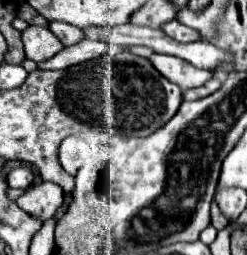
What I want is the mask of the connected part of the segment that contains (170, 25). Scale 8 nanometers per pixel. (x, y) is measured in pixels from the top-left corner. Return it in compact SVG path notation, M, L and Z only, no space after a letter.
M178 20L166 22L166 26L162 26L162 30L164 30L164 34L168 34L170 38L174 38L178 42L196 42L200 38L200 34L196 30L180 24Z

